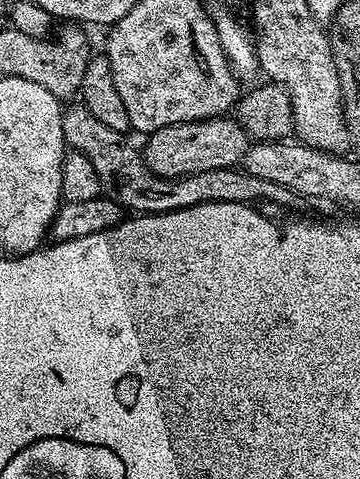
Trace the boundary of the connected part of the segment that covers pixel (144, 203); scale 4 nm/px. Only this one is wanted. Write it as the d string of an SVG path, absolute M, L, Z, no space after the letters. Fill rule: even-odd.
M82 105L70 107L62 119L64 142L74 151L79 152L96 168L106 197L113 199L124 210L137 213L168 213L184 209L187 206L200 205L205 202L241 202L243 204L259 203L255 201L273 201L281 207L299 208L303 198L272 180L261 179L244 170L218 168L211 172L198 172L197 175L183 177L159 177L143 161L142 154L127 141L127 137L111 127L106 127L99 119Z

